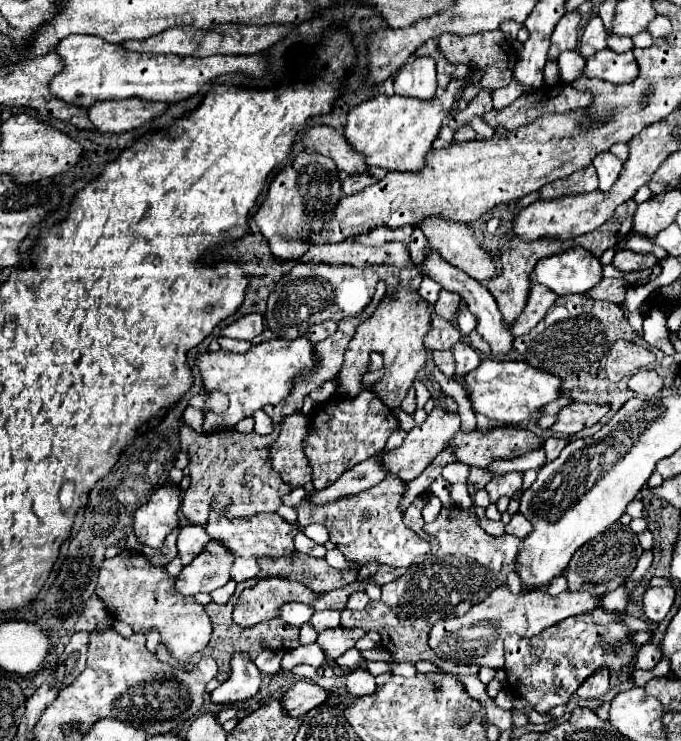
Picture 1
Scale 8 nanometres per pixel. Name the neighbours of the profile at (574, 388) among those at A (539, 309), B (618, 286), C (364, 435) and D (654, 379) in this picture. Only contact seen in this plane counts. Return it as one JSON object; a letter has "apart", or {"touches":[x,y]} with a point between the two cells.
{"A":{"touches":[534,326]},"B":{"touches":[600,300]},"C":"apart","D":{"touches":[630,388]}}

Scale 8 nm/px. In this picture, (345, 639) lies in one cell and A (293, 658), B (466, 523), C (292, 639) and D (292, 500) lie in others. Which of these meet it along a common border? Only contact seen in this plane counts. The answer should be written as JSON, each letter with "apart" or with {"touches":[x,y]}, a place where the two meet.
{"A":{"touches":[323,651]},"B":{"touches":[353,628]},"C":"apart","D":"apart"}

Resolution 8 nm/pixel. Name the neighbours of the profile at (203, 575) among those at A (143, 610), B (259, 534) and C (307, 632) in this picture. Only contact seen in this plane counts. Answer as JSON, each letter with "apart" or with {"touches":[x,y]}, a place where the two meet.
{"A":{"touches":[179,591]},"B":{"touches":[219,540]},"C":"apart"}

